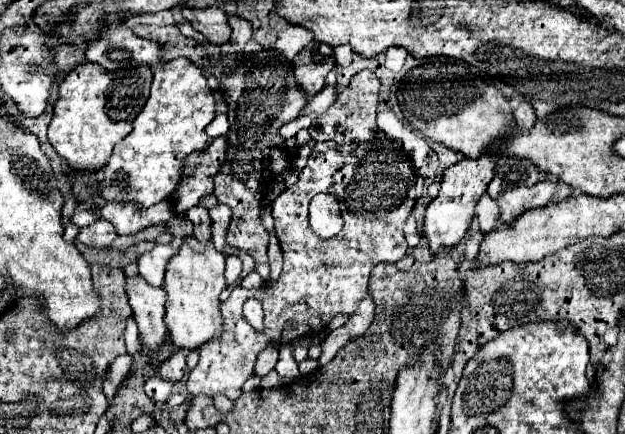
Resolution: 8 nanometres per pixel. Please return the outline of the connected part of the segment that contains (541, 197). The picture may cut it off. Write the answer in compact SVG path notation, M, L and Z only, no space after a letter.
M541 181L533 187L515 187L499 195L497 203L501 207L501 219L505 223L513 223L519 215L523 215L529 209L545 207L549 205L555 195L555 183Z

